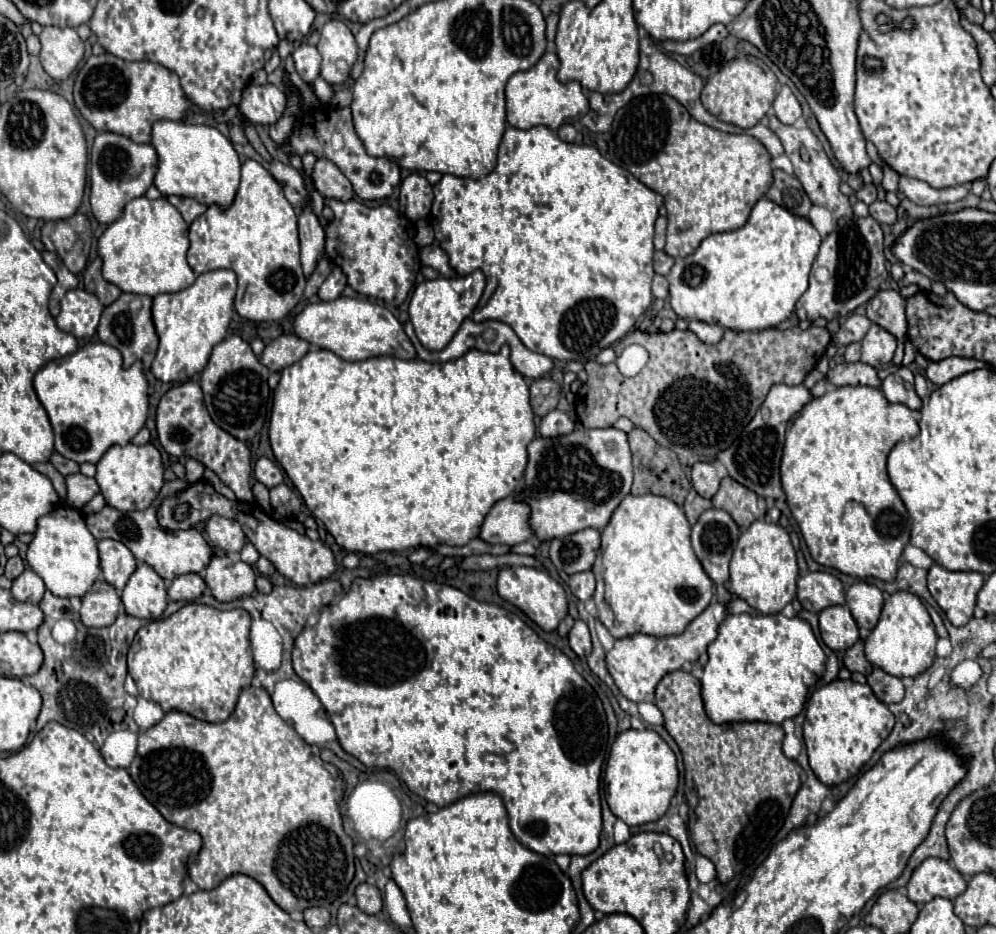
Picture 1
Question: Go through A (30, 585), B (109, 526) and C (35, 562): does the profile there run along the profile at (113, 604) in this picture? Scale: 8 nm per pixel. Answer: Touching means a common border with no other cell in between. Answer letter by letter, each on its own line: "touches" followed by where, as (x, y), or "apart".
A: apart
B: apart
C: touches (90, 587)

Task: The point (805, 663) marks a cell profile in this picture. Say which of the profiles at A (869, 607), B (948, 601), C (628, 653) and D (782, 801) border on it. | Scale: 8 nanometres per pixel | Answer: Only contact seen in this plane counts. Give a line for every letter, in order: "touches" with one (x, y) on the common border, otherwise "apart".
A: apart
B: apart
C: touches (717, 633)
D: touches (727, 723)

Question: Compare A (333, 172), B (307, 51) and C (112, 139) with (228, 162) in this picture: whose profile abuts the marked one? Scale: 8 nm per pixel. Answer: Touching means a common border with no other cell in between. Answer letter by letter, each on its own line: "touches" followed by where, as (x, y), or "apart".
A: apart
B: apart
C: touches (157, 160)

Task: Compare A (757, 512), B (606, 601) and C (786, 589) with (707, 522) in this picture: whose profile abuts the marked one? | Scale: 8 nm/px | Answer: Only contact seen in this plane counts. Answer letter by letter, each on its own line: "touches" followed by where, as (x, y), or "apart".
A: touches (728, 515)
B: touches (698, 558)
C: touches (731, 557)

